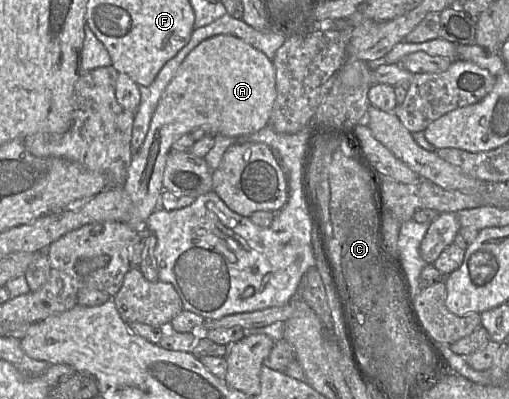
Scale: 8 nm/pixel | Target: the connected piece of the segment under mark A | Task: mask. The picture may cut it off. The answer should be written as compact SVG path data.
M216 35L197 45L165 89L146 138L132 157L123 187L132 207L124 222L140 229L159 207L167 158L179 137L197 128L226 137L255 133L268 125L275 99L275 69L263 52L231 35Z

